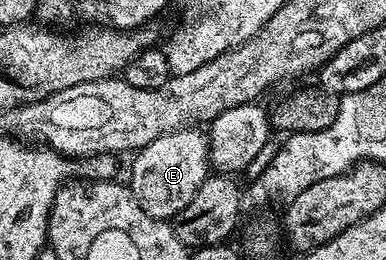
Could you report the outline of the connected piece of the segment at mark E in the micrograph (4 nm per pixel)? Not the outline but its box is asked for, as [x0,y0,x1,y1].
[131,129,210,220]

